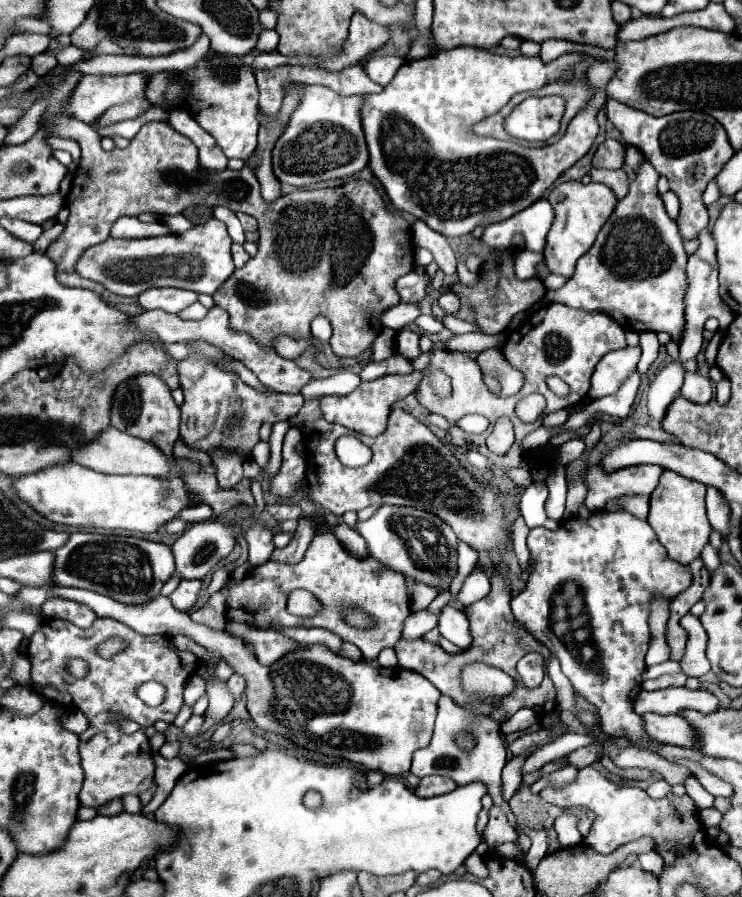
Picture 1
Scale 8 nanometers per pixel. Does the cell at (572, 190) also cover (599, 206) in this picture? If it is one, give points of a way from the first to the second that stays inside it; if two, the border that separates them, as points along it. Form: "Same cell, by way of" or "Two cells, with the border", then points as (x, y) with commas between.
Same cell, by way of (588, 199)

